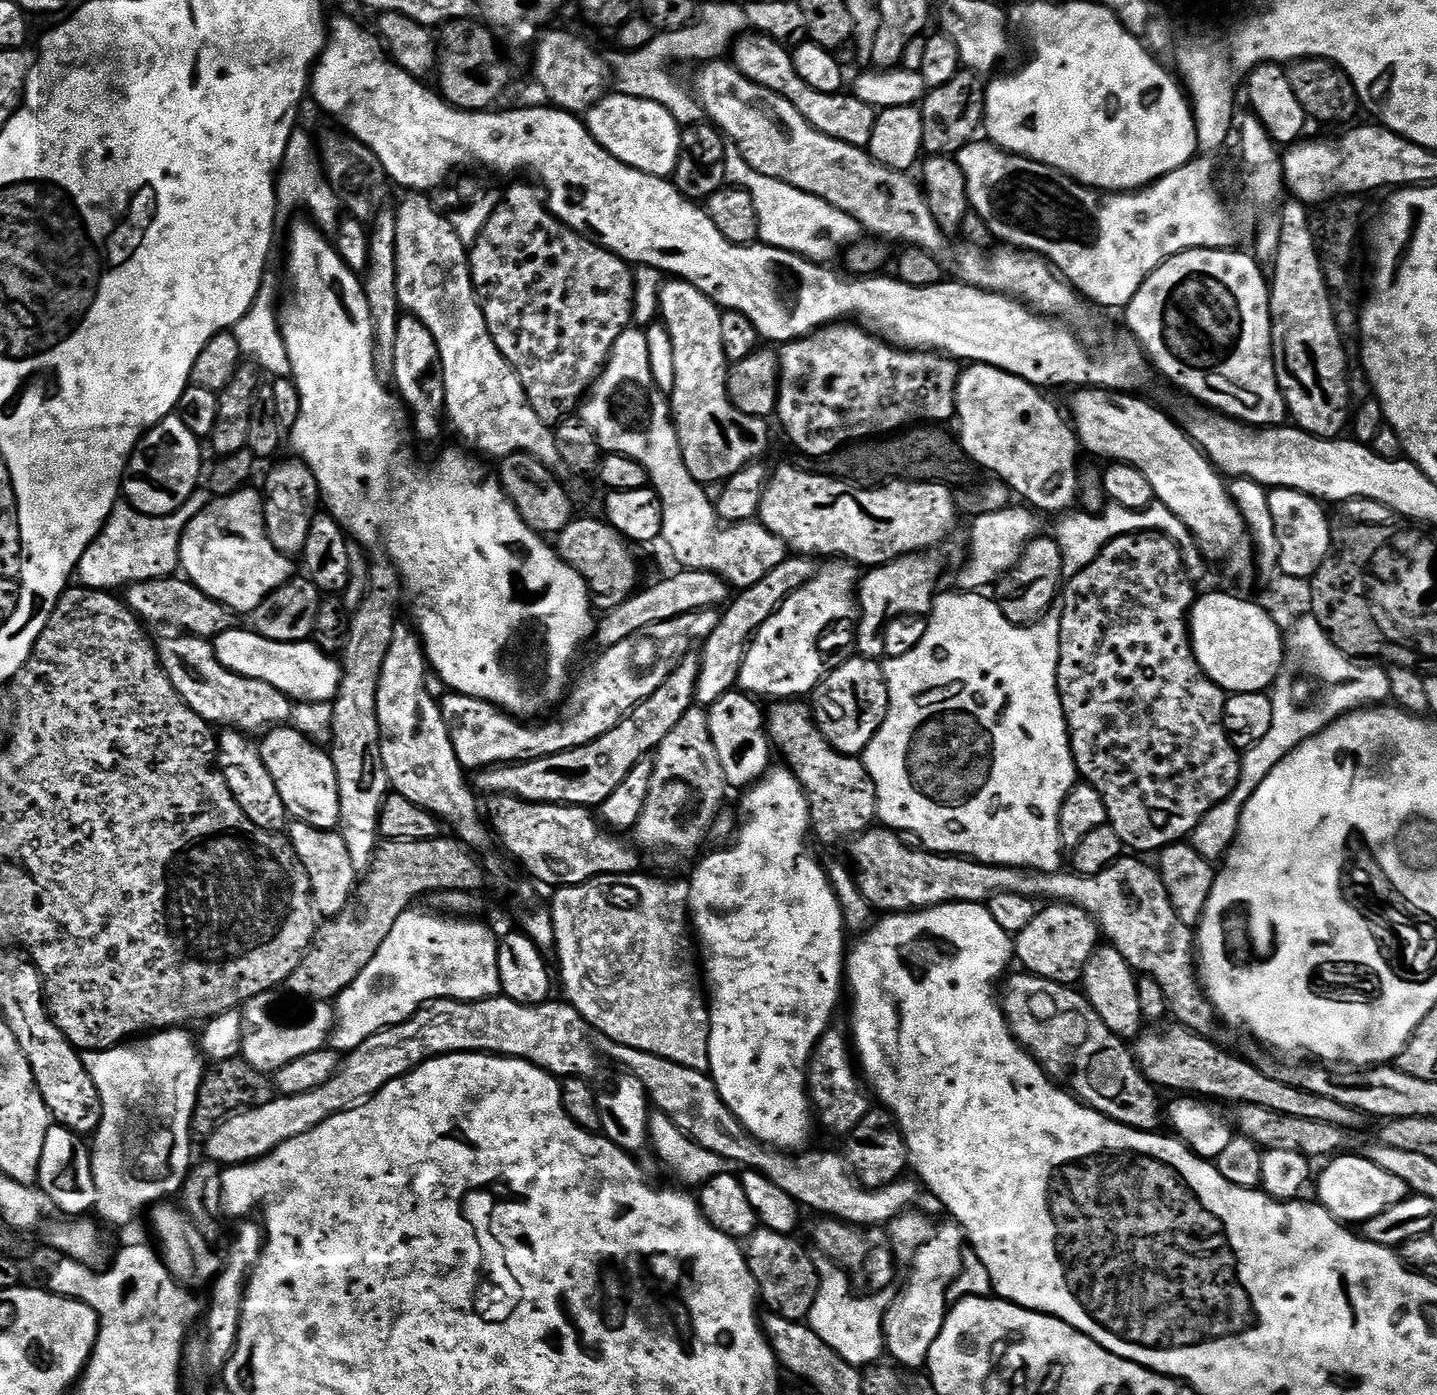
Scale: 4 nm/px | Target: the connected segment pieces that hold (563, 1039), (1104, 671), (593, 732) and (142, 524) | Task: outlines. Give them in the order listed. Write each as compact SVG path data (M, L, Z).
M501 994L485 1000L434 1000L425 1004L424 1007L415 1009L401 1024L395 1024L366 1038L362 1046L347 1053L341 1059L340 1069L336 1071L334 1078L330 1078L330 1082L326 1082L326 1086L318 1086L318 1090L310 1090L310 1094L277 1095L262 1106L233 1112L227 1120L220 1121L203 1141L204 1148L208 1151L207 1159L217 1166L250 1164L253 1160L261 1160L278 1146L282 1146L282 1142L290 1142L290 1138L298 1138L298 1134L314 1130L314 1126L326 1122L326 1118L366 1103L371 1096L378 1094L378 1090L415 1070L423 1060L432 1060L435 1056L445 1056L451 1052L487 1052L493 1056L515 1056L518 1060L545 1068L557 1078L577 1076L591 1081L592 1075L600 1068L600 1056L596 1053L595 1042L592 1041L593 1029L588 1027L571 1004L552 1003L523 1004Z
M1141 532L1139 535L1120 536L1116 540L1110 541L1102 551L1098 554L1098 558L1094 558L1094 562L1090 562L1090 566L1086 566L1077 576L1071 577L1063 585L1062 588L1062 604L1064 600L1064 609L1058 612L1060 618L1060 661L1058 662L1058 690L1062 698L1062 706L1064 707L1064 717L1068 723L1068 736L1072 739L1072 757L1076 763L1077 773L1082 777L1083 783L1094 786L1094 790L1098 790L1098 794L1102 794L1102 802L1106 802L1106 814L1108 815L1108 823L1111 824L1114 834L1118 834L1118 838L1122 838L1125 849L1131 850L1136 854L1144 854L1140 852L1159 853L1161 848L1165 848L1167 844L1175 844L1188 838L1188 835L1203 822L1212 816L1214 806L1218 806L1218 802L1222 802L1230 796L1234 790L1234 786L1238 782L1238 774L1240 773L1241 753L1230 742L1230 738L1224 729L1224 702L1226 694L1220 687L1213 682L1202 670L1202 666L1198 666L1196 655L1192 649L1192 637L1190 635L1190 609L1193 600L1196 599L1198 592L1194 590L1194 581L1188 577L1188 572L1184 568L1184 563L1180 557L1180 547L1170 538L1160 535L1158 532Z
M703 608L670 622L658 622L630 634L626 642L603 649L592 668L592 673L581 682L576 690L576 698L564 712L561 720L548 720L537 728L527 728L527 723L509 716L498 706L485 700L470 698L461 692L449 691L439 701L442 718L448 727L450 742L458 762L466 770L494 768L497 764L521 764L527 760L537 760L543 756L553 756L571 748L581 748L614 730L621 720L637 708L686 658L692 651L692 644L699 645L720 621L721 613L714 608Z
M207 487L197 488L194 494L177 512L169 516L142 514L127 502L117 503L104 523L104 529L90 542L86 554L82 554L78 569L79 583L85 588L97 590L123 589L130 584L146 580L163 580L180 568L180 539L186 526L210 503Z

